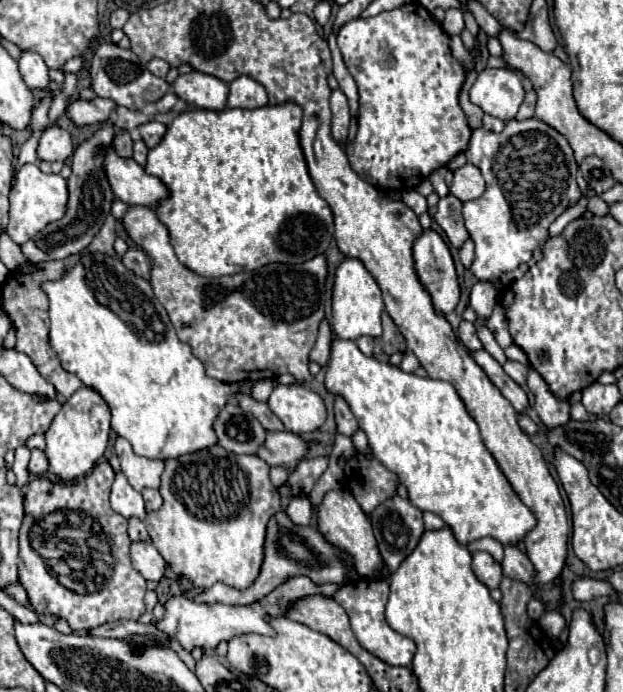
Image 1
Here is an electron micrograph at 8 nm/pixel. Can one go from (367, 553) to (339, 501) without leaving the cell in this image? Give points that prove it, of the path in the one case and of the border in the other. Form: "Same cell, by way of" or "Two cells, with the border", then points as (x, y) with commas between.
Same cell, by way of (359, 545), (349, 531), (345, 527)

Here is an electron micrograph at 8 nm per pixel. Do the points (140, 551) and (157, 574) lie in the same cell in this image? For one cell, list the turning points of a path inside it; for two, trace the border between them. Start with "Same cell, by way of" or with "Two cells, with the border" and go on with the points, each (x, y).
Same cell, by way of (144, 563)

